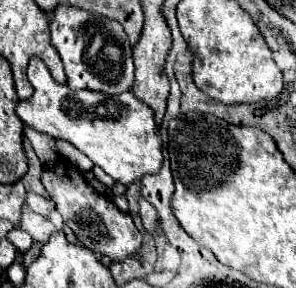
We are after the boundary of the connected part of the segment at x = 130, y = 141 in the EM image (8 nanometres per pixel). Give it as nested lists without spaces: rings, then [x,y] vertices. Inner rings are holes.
[[[31,59],[27,77],[35,93],[31,99],[17,105],[17,115],[25,125],[55,139],[69,141],[85,153],[93,165],[101,167],[109,177],[123,185],[161,169],[163,155],[159,127],[153,119],[153,111],[135,99],[133,91],[121,93],[115,99],[107,99],[107,95],[97,91],[71,91],[67,85],[59,85],[51,77],[41,59]]]

